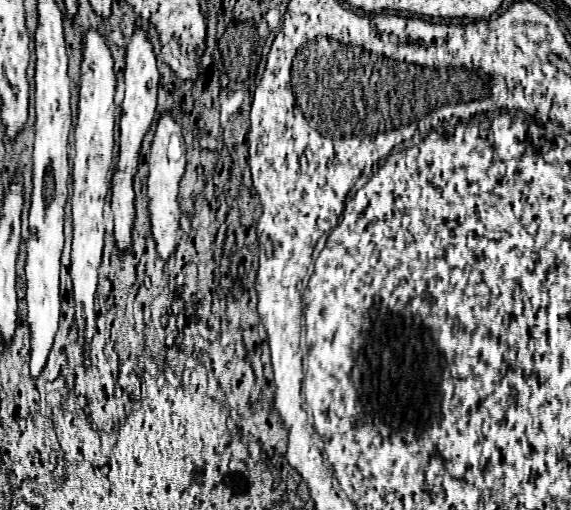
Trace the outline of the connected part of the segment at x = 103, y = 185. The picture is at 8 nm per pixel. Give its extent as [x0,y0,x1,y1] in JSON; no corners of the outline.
[71,28,115,352]

